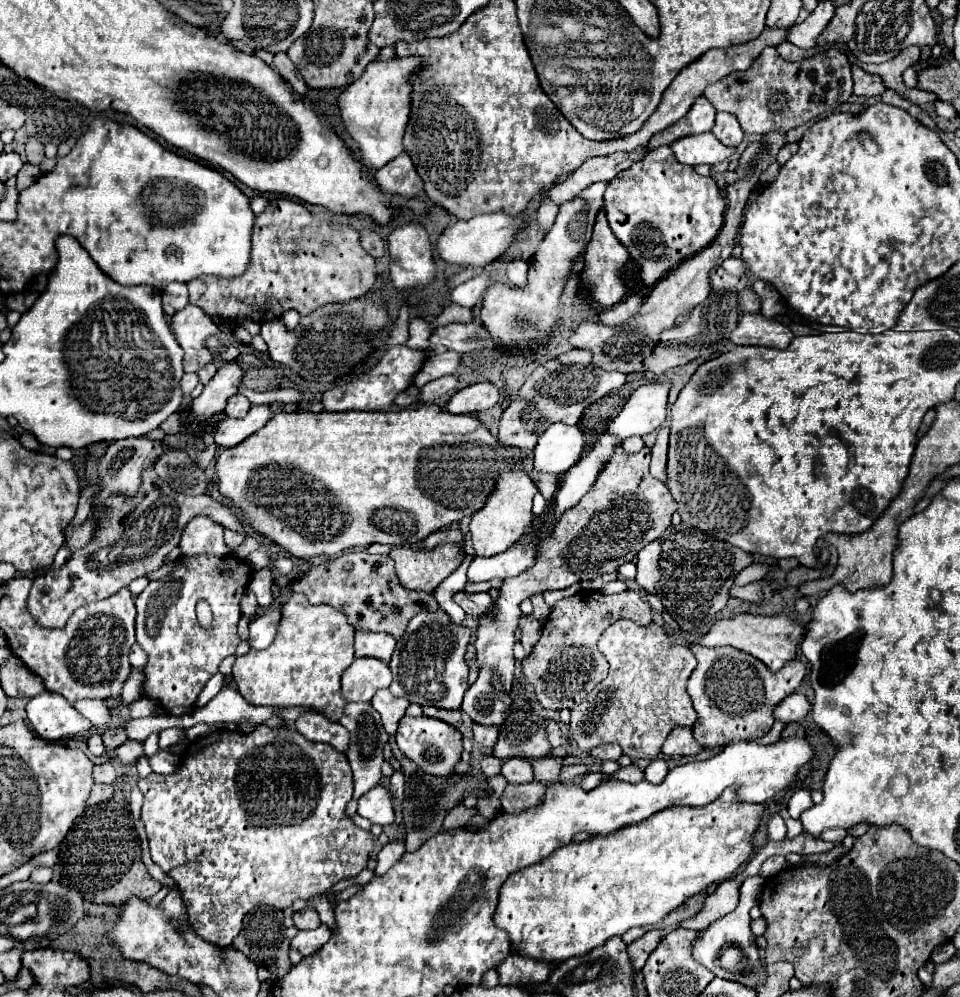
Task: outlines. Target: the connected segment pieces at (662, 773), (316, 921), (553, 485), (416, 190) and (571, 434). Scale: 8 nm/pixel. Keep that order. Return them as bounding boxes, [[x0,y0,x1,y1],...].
[[644,758,670,784],[292,908,320,930],[534,476,558,502],[374,152,422,198],[534,424,586,478]]

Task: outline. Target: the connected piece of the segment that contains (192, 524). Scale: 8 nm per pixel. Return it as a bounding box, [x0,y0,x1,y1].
[180,516,230,556]

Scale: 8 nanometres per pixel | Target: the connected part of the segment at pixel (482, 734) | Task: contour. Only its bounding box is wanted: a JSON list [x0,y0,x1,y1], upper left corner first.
[472,724,498,748]

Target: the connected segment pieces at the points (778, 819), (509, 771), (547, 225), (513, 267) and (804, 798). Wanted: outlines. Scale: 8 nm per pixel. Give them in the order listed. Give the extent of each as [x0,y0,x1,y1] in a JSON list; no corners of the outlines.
[[768,814,786,840],[500,760,534,784],[536,201,559,234],[506,260,528,286],[788,790,814,820]]

